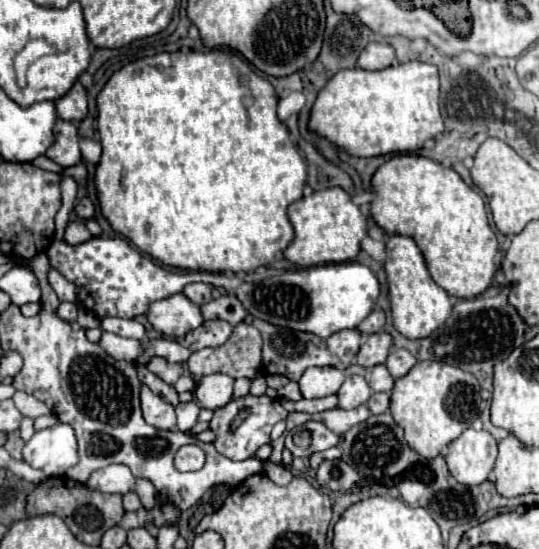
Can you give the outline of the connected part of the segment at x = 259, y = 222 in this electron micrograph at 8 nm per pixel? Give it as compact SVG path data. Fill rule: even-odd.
M214 49L214 51L176 51L176 53L158 53L152 57L142 57L118 69L104 89L98 93L98 133L102 143L102 157L94 171L94 185L98 191L100 211L112 225L112 229L124 237L128 237L140 251L158 259L164 265L188 271L254 271L260 265L266 265L274 259L278 251L284 251L294 237L294 229L288 221L286 209L290 203L302 197L302 189L306 185L306 161L294 147L288 137L286 127L276 117L278 97L274 87L260 75L256 75L248 63L232 51ZM118 199L122 199L122 207L134 207L134 211L118 211Z

